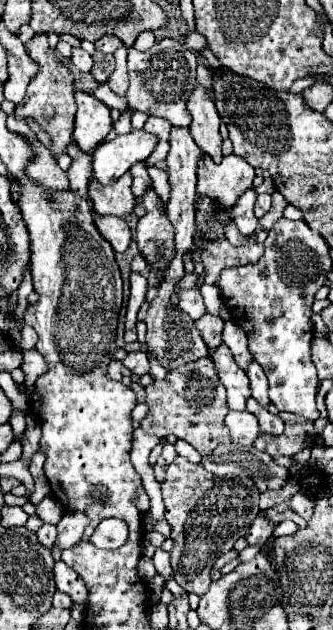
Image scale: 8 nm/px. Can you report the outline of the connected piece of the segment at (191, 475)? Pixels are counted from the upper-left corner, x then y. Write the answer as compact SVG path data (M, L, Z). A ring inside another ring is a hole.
M176 458L166 472L166 480L162 482L162 498L164 498L164 516L168 524L172 526L170 538L174 540L174 548L170 552L172 558L172 570L174 580L186 590L202 596L210 586L210 570L220 554L232 550L234 542L244 536L254 522L254 518L260 514L258 498L260 490L252 486L252 480L248 478L216 478L214 474L206 472L202 464L190 464L184 458Z

